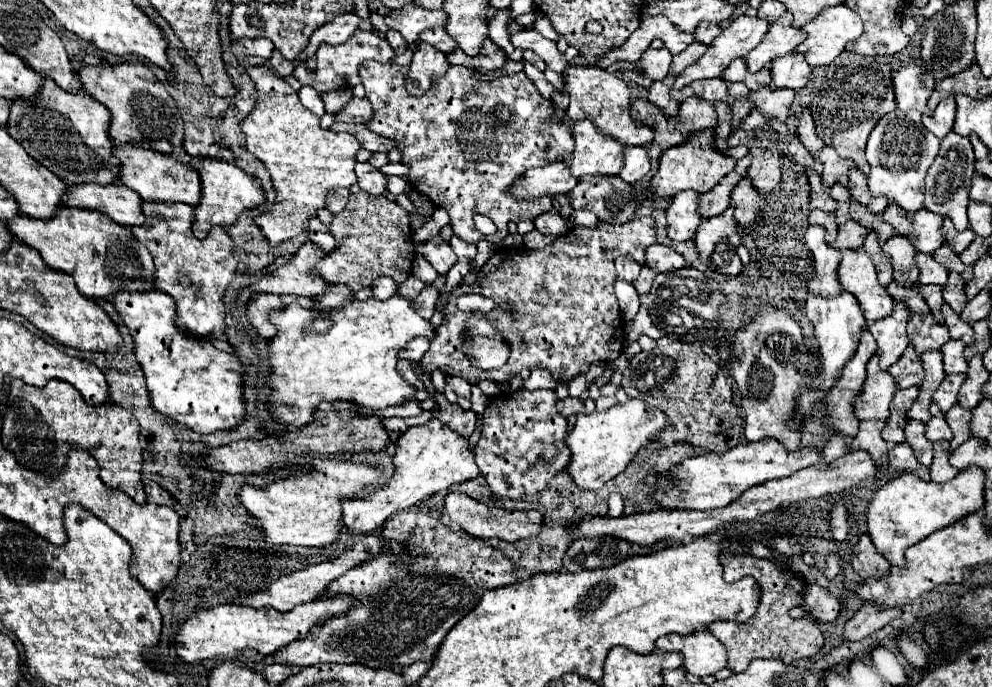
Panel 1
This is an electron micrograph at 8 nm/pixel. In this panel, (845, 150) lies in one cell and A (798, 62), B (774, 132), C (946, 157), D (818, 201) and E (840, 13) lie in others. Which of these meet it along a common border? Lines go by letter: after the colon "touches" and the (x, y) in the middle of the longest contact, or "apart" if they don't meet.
A: touches (806, 81)
B: apart
C: apart
D: apart
E: touches (830, 60)

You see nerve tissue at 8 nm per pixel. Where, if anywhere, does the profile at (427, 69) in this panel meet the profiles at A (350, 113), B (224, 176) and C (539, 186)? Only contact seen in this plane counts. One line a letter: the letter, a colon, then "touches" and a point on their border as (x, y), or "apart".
A: apart
B: apart
C: apart

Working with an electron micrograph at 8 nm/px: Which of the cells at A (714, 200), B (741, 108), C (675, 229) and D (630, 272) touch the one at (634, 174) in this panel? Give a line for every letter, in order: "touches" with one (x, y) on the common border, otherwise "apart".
A: apart
B: apart
C: apart
D: apart

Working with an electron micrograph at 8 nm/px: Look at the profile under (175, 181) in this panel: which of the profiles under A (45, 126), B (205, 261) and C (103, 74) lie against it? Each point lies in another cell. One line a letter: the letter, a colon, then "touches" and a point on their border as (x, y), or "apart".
A: touches (118, 161)
B: touches (169, 202)
C: touches (144, 146)

